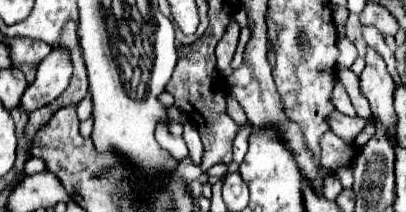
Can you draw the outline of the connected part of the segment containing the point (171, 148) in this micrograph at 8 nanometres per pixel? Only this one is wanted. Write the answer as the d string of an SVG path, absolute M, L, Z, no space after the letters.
M162 124L162 126L156 130L156 140L158 140L158 144L160 144L162 148L166 148L176 160L182 160L182 158L188 156L188 148L186 148L184 138L174 138L174 136L170 136L166 124Z

